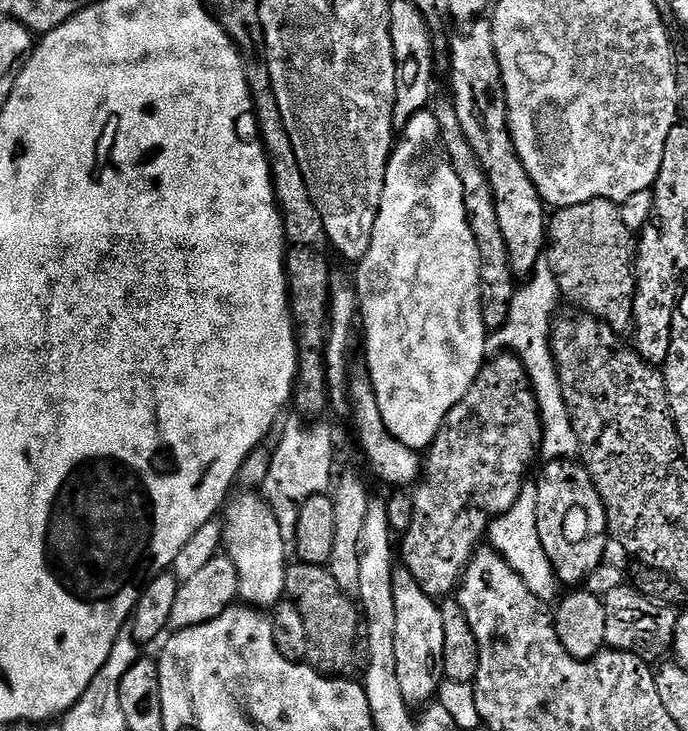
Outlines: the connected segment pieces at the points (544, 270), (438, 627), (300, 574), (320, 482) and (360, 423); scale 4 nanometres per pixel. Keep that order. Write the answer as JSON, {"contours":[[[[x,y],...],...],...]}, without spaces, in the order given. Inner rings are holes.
{"contours":[[[[544,258],[537,262],[529,280],[521,284],[524,285],[515,292],[510,304],[507,303],[504,325],[495,329],[487,338],[487,357],[495,358],[506,351],[517,356],[527,370],[528,380],[539,406],[541,457],[545,461],[575,459],[579,455],[580,443],[574,434],[551,347],[552,322],[559,311],[558,302],[560,303],[562,298],[560,287],[547,259]],[[544,396],[552,396],[552,400],[544,400]]],[[[403,566],[393,567],[394,588],[394,654],[398,658],[398,684],[409,705],[424,706],[433,699],[436,687],[444,680],[444,643],[440,604],[427,596],[414,582],[414,574]]],[[[299,562],[287,565],[285,593],[287,599],[298,606],[298,614],[302,614],[306,621],[308,667],[329,678],[347,677],[356,660],[356,635],[362,632],[362,616],[353,597],[340,589],[327,567]]],[[[294,416],[288,421],[274,446],[270,472],[262,485],[262,497],[275,514],[283,542],[290,546],[295,543],[298,510],[309,498],[327,493],[332,486],[334,475],[334,438],[331,430],[322,422],[308,426],[303,419]]],[[[353,367],[350,372],[350,412],[352,408],[352,424],[356,427],[356,436],[360,439],[360,448],[364,451],[364,456],[368,459],[368,464],[372,467],[372,472],[384,484],[396,484],[392,486],[415,485],[422,476],[422,456],[419,451],[410,446],[402,446],[380,417],[378,410],[378,398],[374,394],[372,379],[367,367]]]]}

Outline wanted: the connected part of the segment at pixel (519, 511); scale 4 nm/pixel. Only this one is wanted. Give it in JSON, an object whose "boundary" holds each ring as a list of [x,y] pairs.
{"boundary":[[[525,486],[520,489],[516,501],[489,523],[486,540],[512,565],[512,569],[523,578],[527,588],[536,597],[545,602],[557,599],[560,586],[550,558],[546,558],[546,550],[542,550],[542,542],[538,538],[538,494],[535,487]]]}

